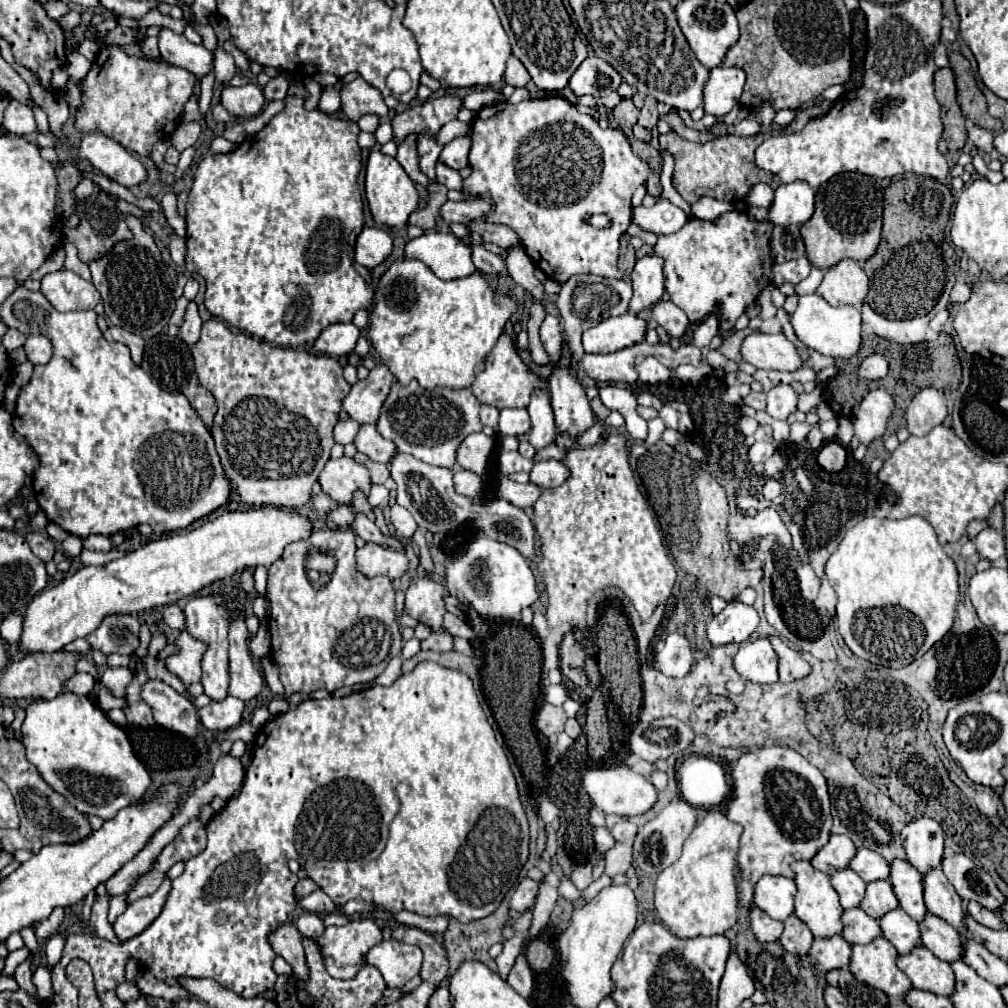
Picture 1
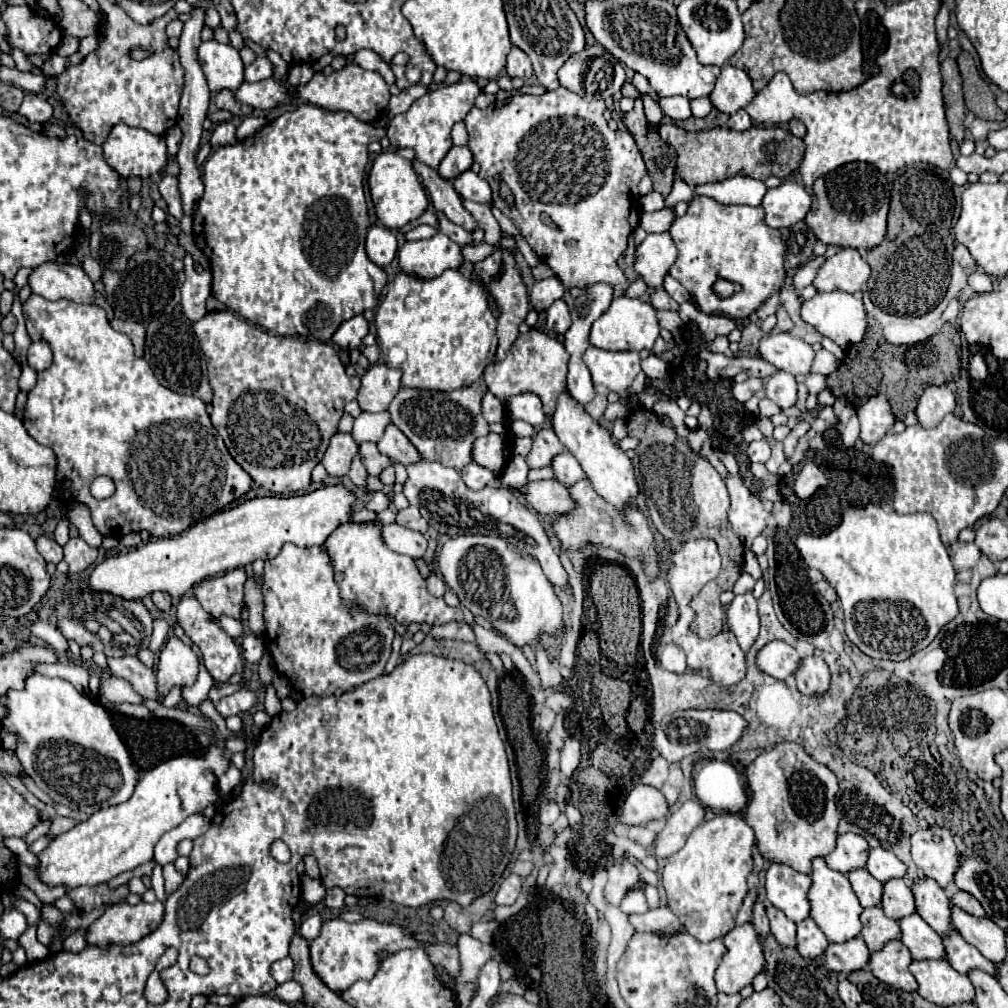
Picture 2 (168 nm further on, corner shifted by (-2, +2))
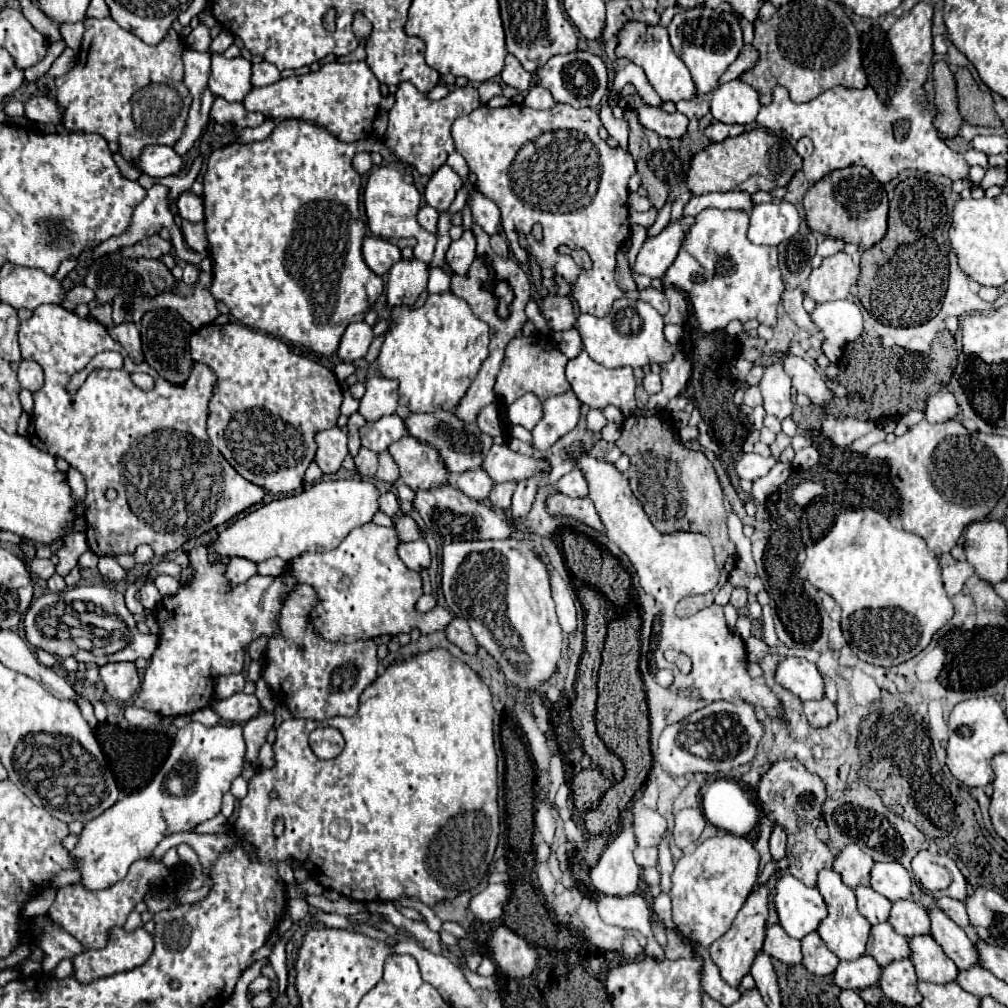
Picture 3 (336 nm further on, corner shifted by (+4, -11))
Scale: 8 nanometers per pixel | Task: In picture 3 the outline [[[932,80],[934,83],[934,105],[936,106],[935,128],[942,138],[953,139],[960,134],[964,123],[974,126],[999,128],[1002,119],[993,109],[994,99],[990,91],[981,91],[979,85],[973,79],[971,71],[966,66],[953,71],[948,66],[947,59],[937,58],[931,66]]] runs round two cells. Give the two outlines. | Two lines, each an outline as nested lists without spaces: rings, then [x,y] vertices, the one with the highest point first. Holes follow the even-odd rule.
[[[937,58],[931,66],[936,106],[935,128],[942,138],[953,139],[960,134],[964,124],[958,110],[956,81],[947,59]]]
[[[966,66],[954,71],[958,110],[964,123],[974,126],[999,128],[1002,119],[993,109],[994,99],[990,91],[981,91]]]

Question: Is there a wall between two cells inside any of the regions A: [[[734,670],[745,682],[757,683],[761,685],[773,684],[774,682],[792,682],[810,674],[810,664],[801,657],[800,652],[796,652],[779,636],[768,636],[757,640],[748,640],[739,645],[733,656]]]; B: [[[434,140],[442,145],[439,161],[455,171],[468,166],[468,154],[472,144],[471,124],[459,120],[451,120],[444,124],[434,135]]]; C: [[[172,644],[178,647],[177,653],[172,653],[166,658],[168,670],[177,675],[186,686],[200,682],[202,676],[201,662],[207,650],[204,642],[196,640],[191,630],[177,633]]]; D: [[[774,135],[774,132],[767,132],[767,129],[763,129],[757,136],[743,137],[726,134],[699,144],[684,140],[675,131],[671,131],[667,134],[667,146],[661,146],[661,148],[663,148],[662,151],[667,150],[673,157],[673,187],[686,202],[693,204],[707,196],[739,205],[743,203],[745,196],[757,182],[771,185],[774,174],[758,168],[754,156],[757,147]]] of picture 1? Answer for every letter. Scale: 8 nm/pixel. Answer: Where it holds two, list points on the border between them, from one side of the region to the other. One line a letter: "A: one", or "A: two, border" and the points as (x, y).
A: two, border (768, 637), (768, 642), (777, 656), (778, 680)
B: two, border (470, 126), (462, 135), (458, 135), (442, 145)
C: one
D: one

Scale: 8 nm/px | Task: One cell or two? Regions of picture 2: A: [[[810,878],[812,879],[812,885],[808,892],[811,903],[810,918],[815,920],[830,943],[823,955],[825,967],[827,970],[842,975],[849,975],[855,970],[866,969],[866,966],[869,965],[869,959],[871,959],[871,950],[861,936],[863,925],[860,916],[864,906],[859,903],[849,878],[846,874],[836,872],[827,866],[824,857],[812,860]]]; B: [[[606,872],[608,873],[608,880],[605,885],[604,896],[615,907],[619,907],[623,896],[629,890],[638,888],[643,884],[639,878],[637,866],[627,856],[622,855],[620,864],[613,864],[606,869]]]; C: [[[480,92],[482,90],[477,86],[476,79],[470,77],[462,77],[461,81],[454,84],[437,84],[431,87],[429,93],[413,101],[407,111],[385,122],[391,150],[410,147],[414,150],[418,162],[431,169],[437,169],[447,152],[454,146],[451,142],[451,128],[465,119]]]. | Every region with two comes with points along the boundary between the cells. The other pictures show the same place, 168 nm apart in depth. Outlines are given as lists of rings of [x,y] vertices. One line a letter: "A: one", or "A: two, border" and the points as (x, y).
A: two, border (860, 936), (846, 941), (830, 943)
B: one
C: one

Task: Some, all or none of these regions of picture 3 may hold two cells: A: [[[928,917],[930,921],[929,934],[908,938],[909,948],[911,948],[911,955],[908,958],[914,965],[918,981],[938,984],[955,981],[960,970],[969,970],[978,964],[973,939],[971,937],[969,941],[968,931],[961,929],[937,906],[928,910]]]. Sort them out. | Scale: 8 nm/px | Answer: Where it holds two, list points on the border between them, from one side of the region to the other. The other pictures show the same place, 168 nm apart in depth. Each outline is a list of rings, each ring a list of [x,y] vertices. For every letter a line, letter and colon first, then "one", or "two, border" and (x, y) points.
A: two, border (930, 933), (930, 936), (944, 954), (959, 970)

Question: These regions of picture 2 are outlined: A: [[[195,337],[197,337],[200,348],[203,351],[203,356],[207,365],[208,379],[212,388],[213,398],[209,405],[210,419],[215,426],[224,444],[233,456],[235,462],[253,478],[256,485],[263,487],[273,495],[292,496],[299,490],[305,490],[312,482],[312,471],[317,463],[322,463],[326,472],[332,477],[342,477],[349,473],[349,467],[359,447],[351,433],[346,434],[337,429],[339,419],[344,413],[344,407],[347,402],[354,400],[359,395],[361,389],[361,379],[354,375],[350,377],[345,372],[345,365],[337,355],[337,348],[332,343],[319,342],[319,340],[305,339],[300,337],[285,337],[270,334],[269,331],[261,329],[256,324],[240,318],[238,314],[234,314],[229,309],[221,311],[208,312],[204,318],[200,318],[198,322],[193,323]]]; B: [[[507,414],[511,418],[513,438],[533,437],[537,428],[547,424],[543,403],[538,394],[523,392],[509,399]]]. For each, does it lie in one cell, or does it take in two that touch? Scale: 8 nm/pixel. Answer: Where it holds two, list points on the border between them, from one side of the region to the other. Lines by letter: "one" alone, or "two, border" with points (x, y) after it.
A: two, border (338, 429), (327, 442), (327, 447), (320, 460), (321, 462)
B: two, border (512, 420), (514, 418), (522, 419), (528, 421), (536, 428)

